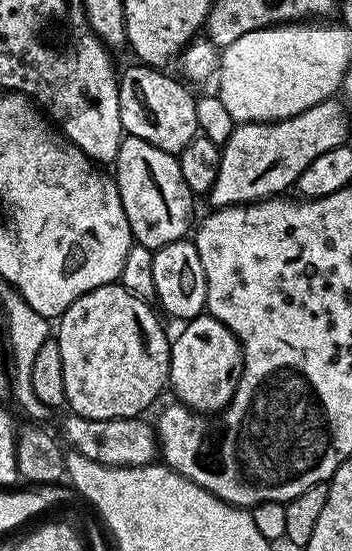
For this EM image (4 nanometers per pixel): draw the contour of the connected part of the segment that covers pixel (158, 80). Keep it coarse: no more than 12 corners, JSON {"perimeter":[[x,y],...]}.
{"perimeter":[[167,71],[119,73],[125,133],[179,154],[200,131],[197,97]]}

